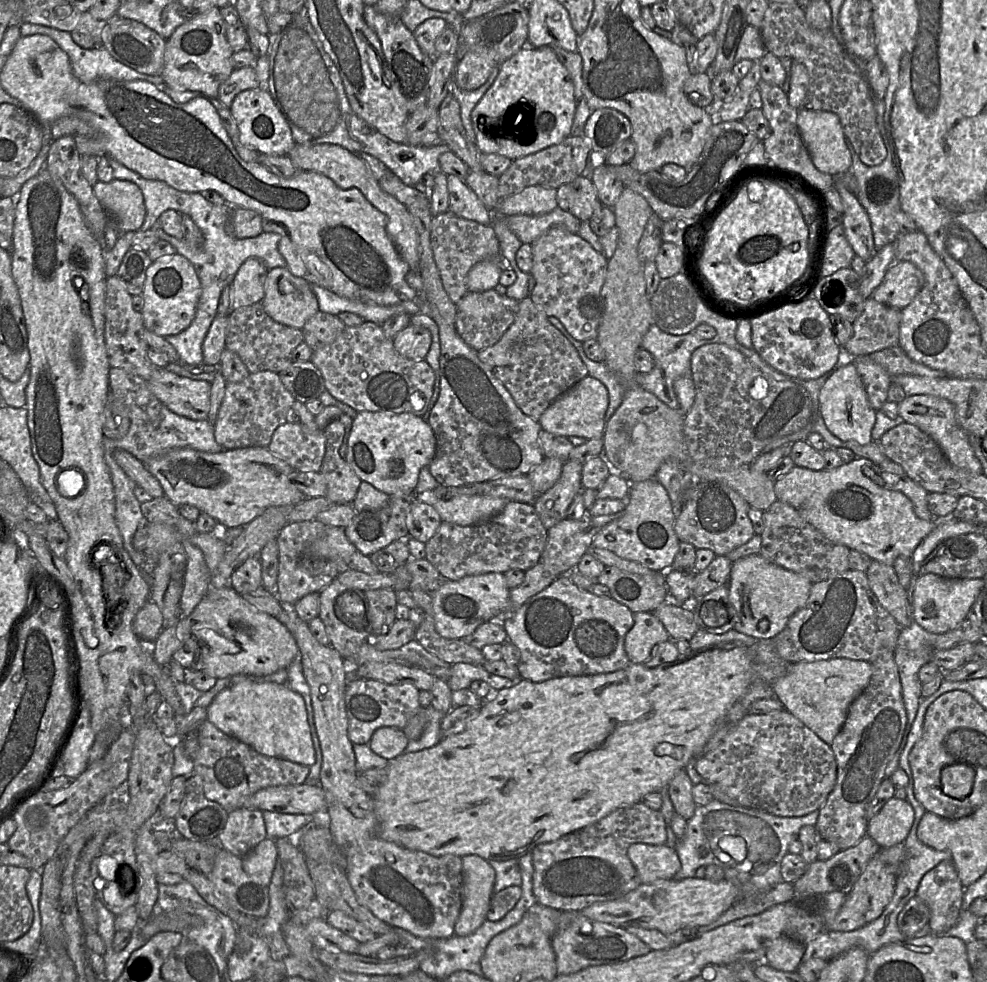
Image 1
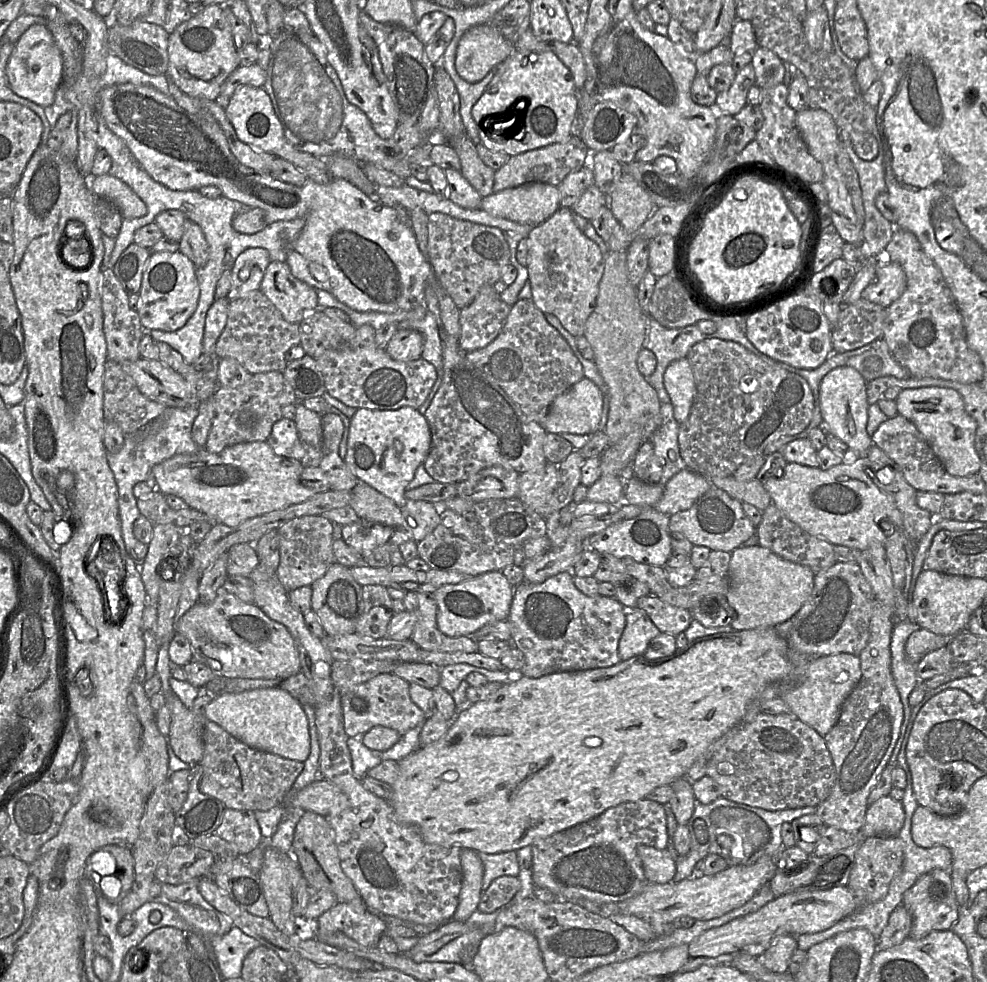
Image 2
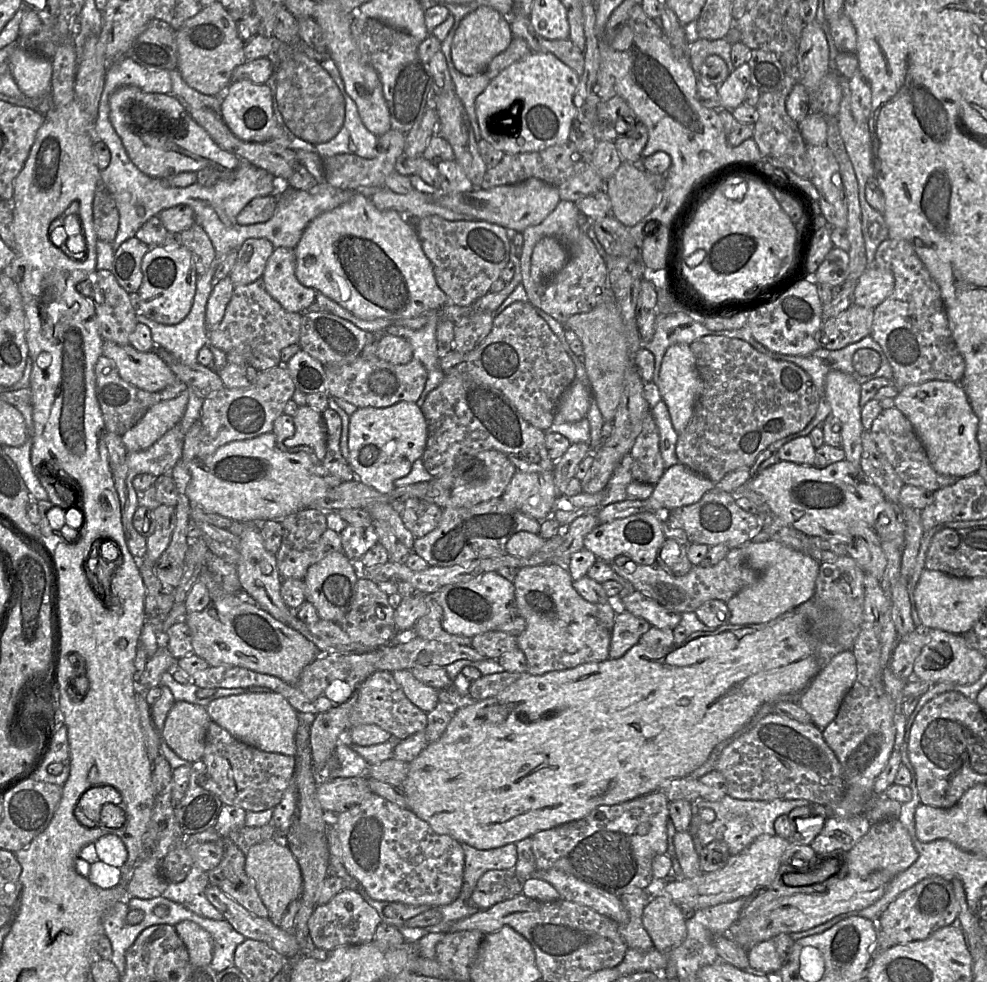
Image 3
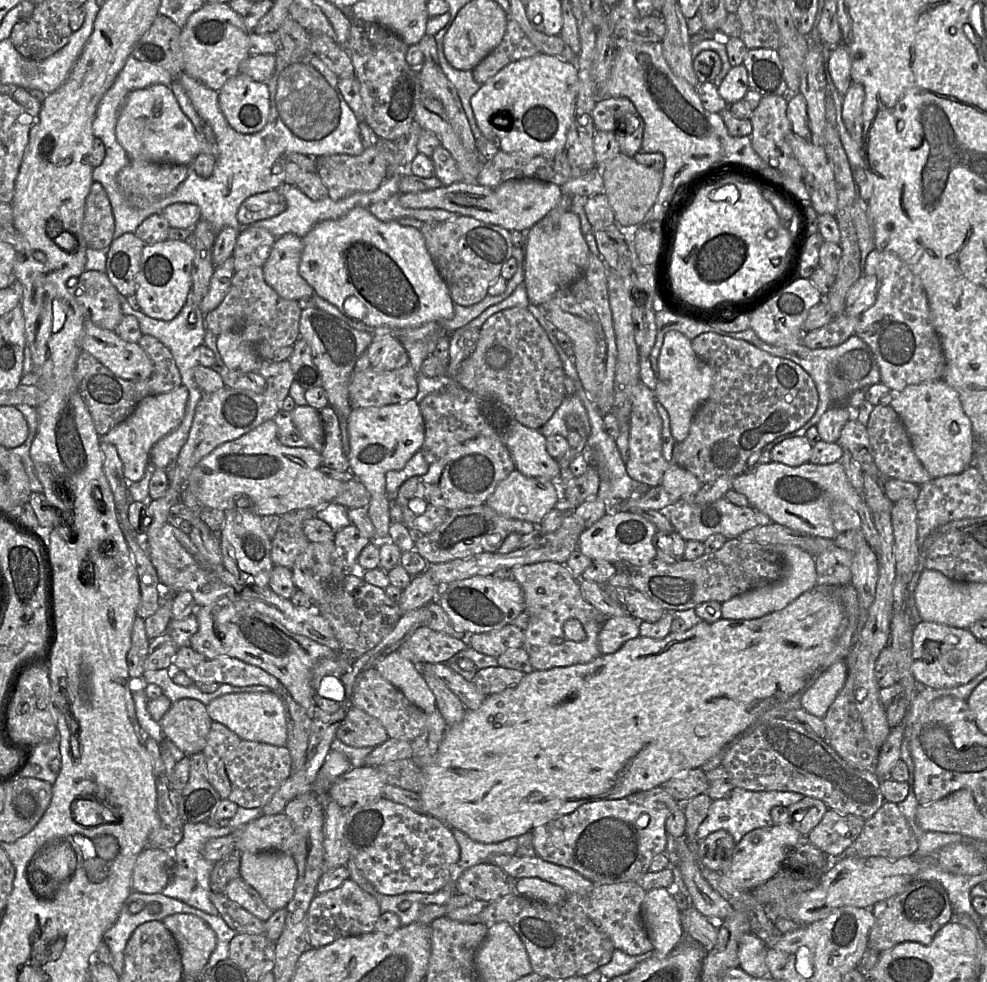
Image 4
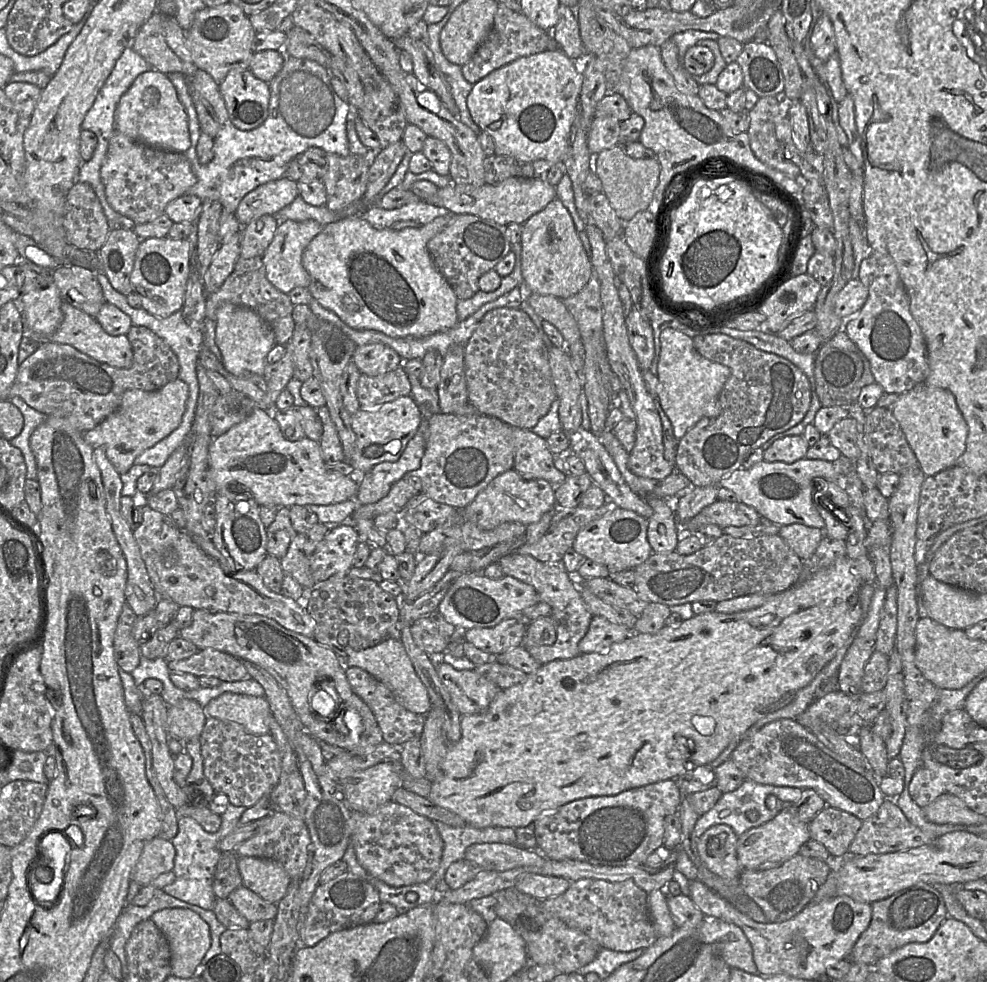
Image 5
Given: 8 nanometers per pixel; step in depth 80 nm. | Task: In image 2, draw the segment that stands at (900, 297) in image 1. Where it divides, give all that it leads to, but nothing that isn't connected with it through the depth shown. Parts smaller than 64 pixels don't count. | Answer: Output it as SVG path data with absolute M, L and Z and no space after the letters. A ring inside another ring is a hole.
M878 257L875 279L863 290L861 298L887 308L899 299L907 286L907 277L898 263Z

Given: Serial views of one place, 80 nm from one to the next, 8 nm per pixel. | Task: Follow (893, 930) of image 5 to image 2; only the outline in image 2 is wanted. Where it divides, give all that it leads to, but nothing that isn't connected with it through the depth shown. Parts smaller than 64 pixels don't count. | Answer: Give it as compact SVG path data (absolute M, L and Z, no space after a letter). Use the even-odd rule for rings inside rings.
M935 869L922 877L905 892L902 900L904 906L912 916L910 939L921 939L934 931L950 930L958 921L960 907L953 889L950 871Z

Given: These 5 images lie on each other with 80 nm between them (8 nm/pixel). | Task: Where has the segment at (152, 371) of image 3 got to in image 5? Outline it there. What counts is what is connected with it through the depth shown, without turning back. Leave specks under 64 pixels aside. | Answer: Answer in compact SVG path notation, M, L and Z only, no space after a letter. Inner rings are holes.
M66 301L62 302L61 310L63 321L49 341L71 345L82 353L116 368L130 368L132 366L133 350L126 335L108 334L95 318Z

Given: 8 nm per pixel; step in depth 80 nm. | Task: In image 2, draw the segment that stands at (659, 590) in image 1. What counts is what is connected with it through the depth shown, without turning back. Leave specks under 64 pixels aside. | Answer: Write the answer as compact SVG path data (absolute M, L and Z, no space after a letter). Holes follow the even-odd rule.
M603 562L593 577L599 583L611 583L615 588L614 598L627 610L635 609L638 599L650 594L649 587L645 583L631 575L613 571Z

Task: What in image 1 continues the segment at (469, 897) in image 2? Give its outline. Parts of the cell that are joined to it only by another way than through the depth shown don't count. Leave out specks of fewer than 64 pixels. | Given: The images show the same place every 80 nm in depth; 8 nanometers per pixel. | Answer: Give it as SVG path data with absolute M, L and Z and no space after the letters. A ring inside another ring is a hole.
M478 855L462 859L462 907L455 923L455 935L468 936L487 919L490 900L494 893L495 870Z

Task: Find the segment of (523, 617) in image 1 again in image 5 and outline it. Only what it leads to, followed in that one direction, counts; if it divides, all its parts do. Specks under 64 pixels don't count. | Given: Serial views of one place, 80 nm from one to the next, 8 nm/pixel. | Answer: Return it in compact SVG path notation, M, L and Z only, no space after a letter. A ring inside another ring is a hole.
M516 551L503 556L497 563L505 575L533 586L540 602L545 602L552 608L552 618L554 619L557 635L554 644L522 646L541 665L578 656L580 654L578 644L587 633L593 615L584 604L577 578L569 574L562 563L544 563Z

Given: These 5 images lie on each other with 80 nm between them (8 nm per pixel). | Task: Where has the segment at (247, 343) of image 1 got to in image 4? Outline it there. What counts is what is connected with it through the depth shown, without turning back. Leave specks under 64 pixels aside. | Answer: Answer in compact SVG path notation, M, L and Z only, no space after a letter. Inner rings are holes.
M251 266L234 273L228 294L217 308L204 316L204 324L216 336L241 329L258 356L272 361L277 350L293 346L300 337L301 311L297 301L282 298L266 283L262 267Z

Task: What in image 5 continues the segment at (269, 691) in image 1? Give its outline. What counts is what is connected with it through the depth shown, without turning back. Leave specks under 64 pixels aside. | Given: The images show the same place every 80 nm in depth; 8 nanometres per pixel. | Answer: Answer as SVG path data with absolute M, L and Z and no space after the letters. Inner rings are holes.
M226 692L211 700L204 710L208 717L238 723L250 734L270 734L273 714L264 696Z

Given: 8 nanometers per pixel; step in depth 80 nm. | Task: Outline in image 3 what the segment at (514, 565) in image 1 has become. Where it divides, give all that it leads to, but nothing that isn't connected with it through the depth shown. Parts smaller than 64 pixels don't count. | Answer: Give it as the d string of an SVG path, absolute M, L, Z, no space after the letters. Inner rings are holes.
M500 498L471 507L444 508L437 528L424 537L416 538L413 551L430 566L463 565L477 559L505 555L506 543L514 534L539 534L540 523L508 506Z

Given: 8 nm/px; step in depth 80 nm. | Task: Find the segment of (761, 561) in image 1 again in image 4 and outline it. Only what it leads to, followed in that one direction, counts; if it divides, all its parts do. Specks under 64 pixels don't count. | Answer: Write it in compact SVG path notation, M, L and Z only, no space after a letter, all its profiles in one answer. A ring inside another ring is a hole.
M791 544L773 545L784 559L784 571L781 578L771 584L759 586L721 603L722 618L755 619L774 611L784 609L802 593L813 589L817 584L815 558L808 552Z

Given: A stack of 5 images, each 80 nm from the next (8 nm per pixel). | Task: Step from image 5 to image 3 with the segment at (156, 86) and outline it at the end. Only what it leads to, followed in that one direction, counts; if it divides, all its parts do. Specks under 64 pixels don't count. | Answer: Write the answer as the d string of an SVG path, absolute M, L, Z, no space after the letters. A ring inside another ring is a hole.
M136 86L117 89L109 99L109 118L130 160L145 175L165 180L181 172L197 172L206 167L233 172L240 159L220 148L209 134L189 115L186 107L172 93L146 93Z

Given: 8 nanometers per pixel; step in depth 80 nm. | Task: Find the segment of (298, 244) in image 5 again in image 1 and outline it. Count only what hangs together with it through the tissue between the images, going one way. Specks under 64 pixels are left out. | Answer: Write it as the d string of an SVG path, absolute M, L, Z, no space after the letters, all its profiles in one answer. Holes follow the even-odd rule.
M288 267L268 270L262 304L274 321L300 330L319 311L311 284L294 276Z

